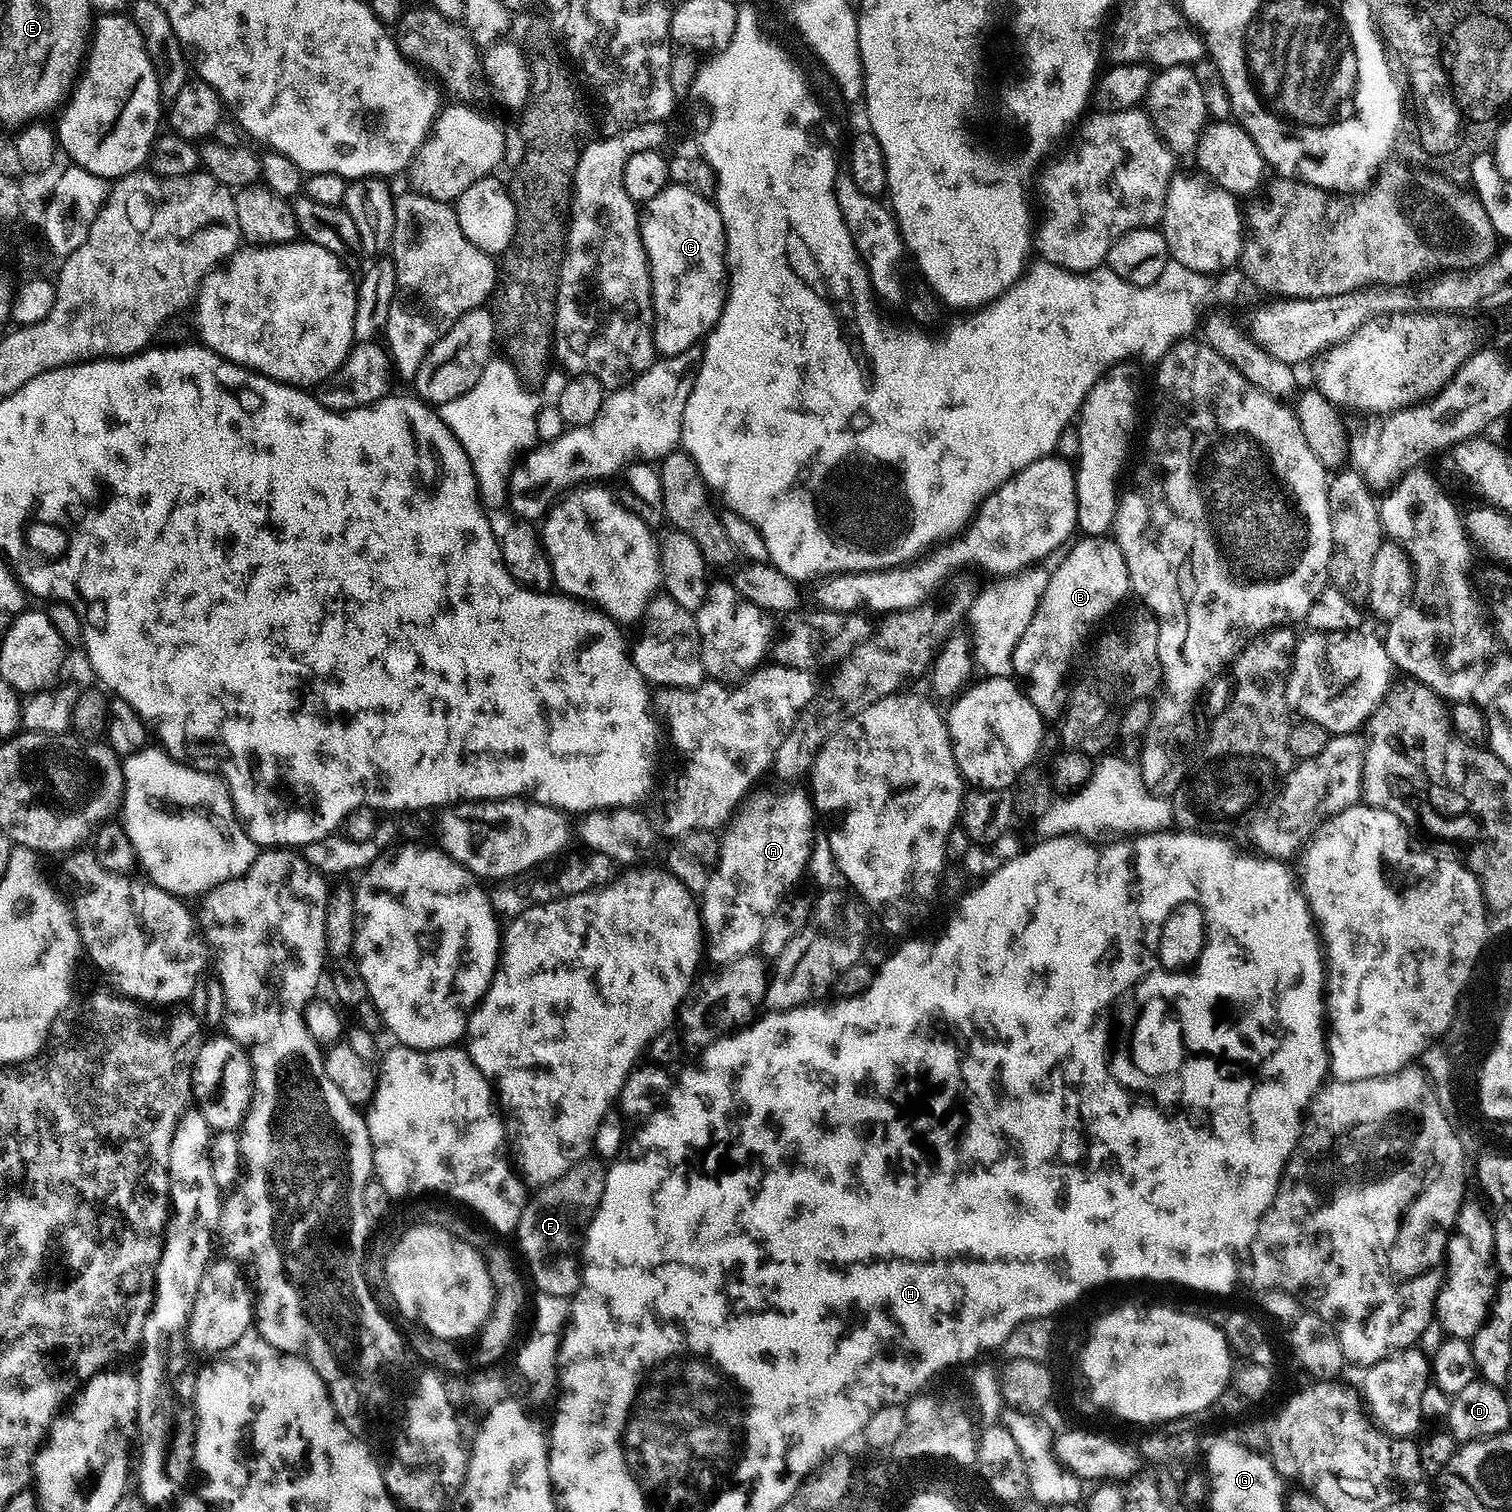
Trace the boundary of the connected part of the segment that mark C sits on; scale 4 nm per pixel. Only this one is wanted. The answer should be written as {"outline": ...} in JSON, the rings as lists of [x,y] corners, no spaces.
{"outline":[[[669,183],[662,194],[654,194],[654,198],[643,205],[640,237],[652,279],[652,341],[661,357],[682,354],[682,350],[697,347],[698,342],[711,333],[724,309],[726,253],[720,212],[709,197],[694,194],[694,190],[684,188],[681,184]]]}

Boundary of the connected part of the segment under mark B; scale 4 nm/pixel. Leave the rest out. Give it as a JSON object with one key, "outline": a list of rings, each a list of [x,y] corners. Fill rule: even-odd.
{"outline":[[[1102,535],[1084,536],[1078,540],[1062,563],[1051,569],[1046,590],[1013,652],[1013,673],[1022,681],[1038,714],[1048,722],[1052,722],[1056,715],[1057,719],[1066,708],[1064,675],[1074,664],[1068,657],[1069,652],[1075,648],[1077,640],[1084,637],[1088,624],[1096,617],[1107,619],[1112,616],[1130,596],[1130,589],[1125,585],[1126,558],[1122,558],[1122,550],[1115,539]]]}

